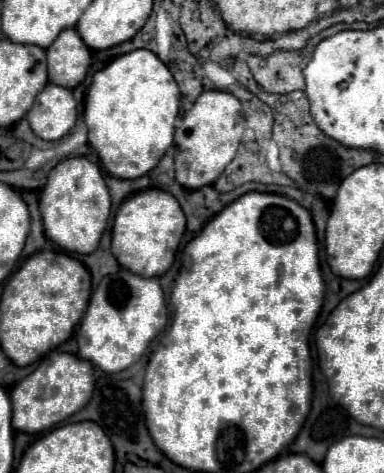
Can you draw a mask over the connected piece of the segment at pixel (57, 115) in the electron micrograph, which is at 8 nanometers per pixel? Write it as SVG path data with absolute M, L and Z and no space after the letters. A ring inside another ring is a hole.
M48 83L46 89L36 97L36 103L26 117L38 137L46 141L56 141L74 127L76 115L78 113L72 91Z

